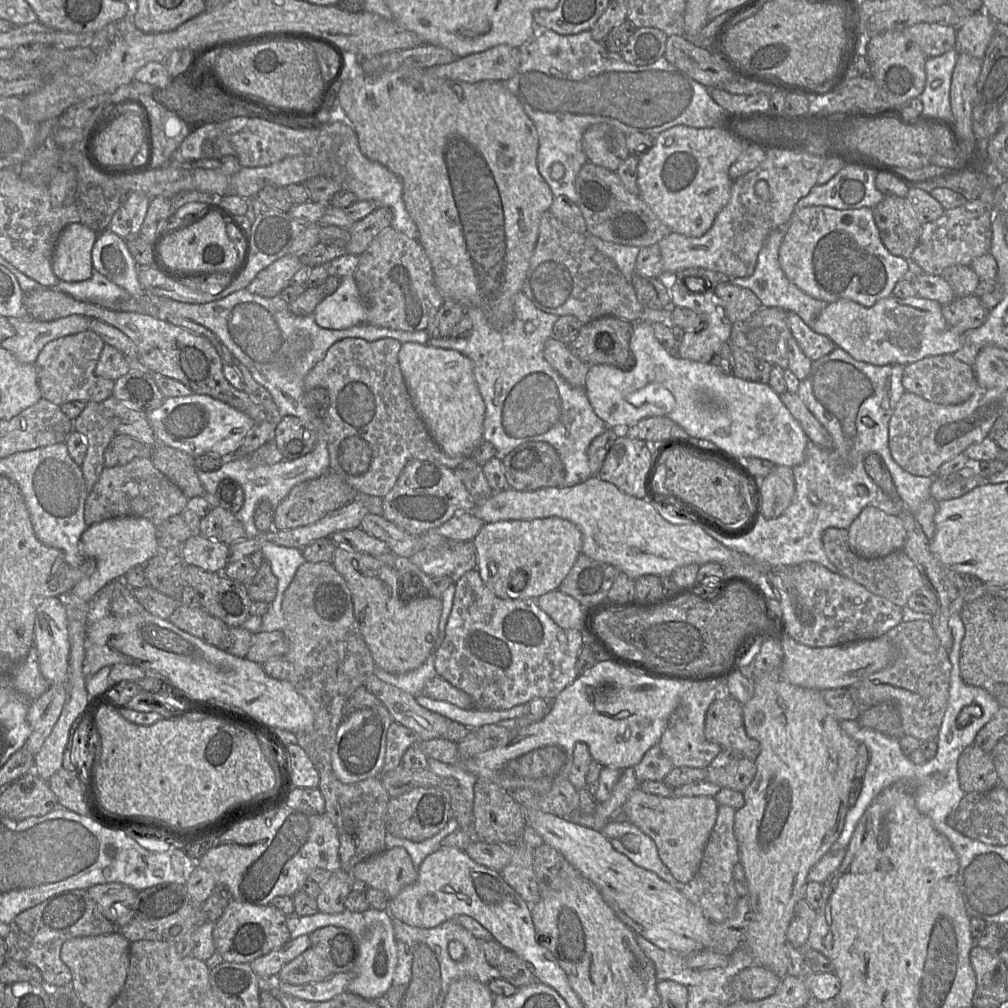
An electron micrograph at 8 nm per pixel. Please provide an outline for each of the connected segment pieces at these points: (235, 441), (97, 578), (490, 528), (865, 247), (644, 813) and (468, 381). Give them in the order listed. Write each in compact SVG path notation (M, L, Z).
M200 394L166 398L158 409L147 413L147 418L157 443L194 458L205 453L215 453L222 458L231 457L256 424L249 416L230 405Z
M131 516L109 519L87 527L81 536L81 552L95 559L96 569L77 583L70 593L89 602L106 584L123 580L131 568L145 565L158 552L156 529L157 526L150 520Z
M559 517L505 520L485 523L473 539L473 544L477 553L477 570L490 591L504 600L537 599L548 592L557 590L569 574L582 553L583 534L575 524Z
M810 206L796 210L779 248L779 262L789 281L808 296L828 304L847 299L871 307L880 299L891 296L895 284L909 276L907 260L892 255L885 248L872 209L867 207L838 210L827 206Z
M638 786L622 807L626 820L638 827L656 844L661 861L680 883L693 879L701 865L703 852L715 825L718 803L714 797L661 797L643 792Z
M415 342L401 344L400 369L413 403L432 439L451 457L471 456L483 441L485 403L474 378L473 362L456 350Z

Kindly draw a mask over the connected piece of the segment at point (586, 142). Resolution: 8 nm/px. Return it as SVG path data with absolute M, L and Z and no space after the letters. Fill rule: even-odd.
M594 124L584 132L582 148L589 162L616 172L630 155L626 140L627 135L617 127Z

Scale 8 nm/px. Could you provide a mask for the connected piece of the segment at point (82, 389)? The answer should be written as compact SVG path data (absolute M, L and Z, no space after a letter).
M89 329L46 344L35 362L42 397L58 406L72 401L102 403L107 400L113 393L115 381L96 374L104 345L101 337Z

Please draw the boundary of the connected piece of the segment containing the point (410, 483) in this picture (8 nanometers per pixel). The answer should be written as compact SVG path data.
M409 461L393 488L382 497L382 516L406 532L421 536L458 512L472 512L476 504L454 469L429 461Z

